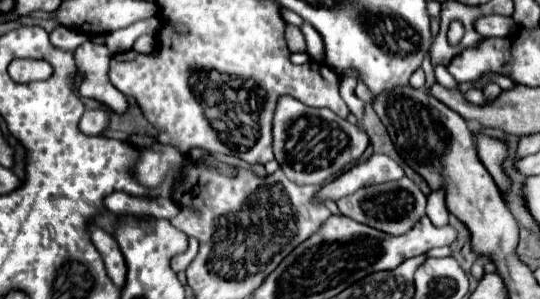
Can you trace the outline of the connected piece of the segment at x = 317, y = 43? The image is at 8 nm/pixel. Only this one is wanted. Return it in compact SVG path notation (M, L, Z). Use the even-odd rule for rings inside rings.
M302 23L300 31L302 31L304 39L306 39L308 55L320 55L320 61L324 61L324 43L322 43L320 33L310 23Z

